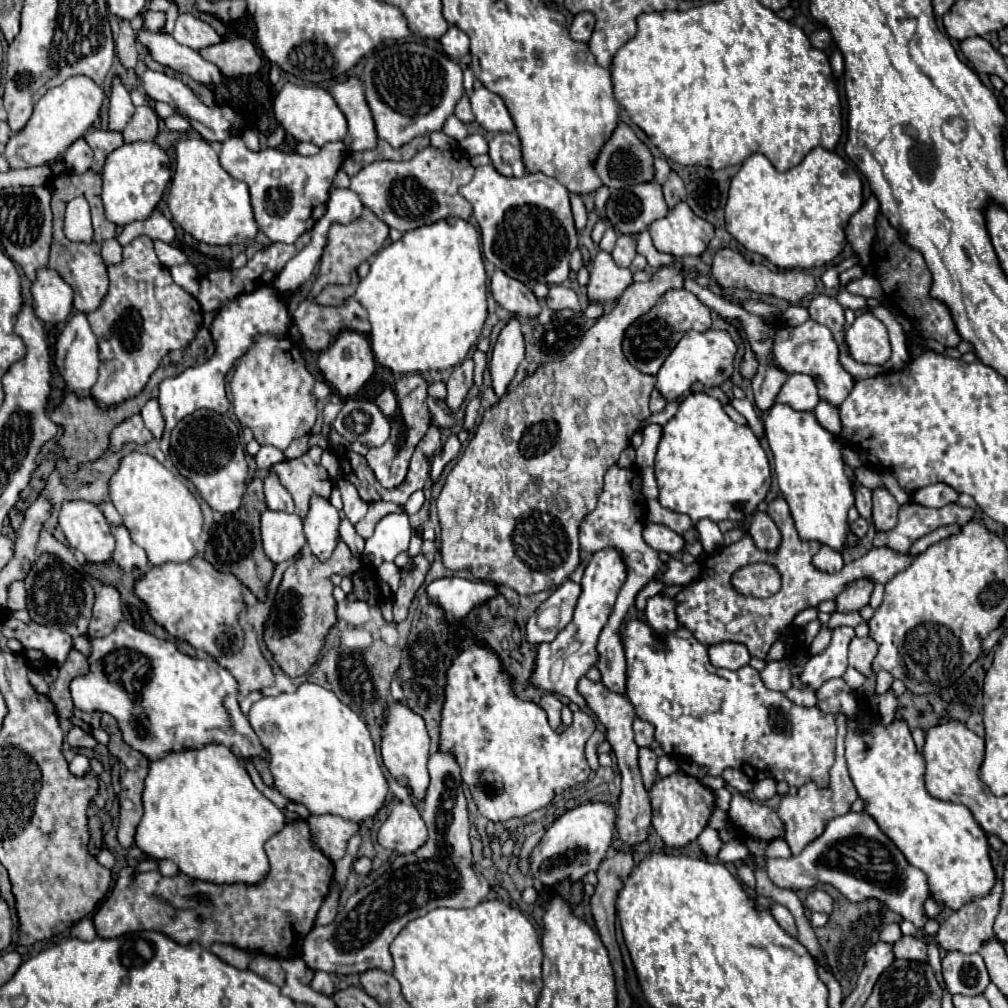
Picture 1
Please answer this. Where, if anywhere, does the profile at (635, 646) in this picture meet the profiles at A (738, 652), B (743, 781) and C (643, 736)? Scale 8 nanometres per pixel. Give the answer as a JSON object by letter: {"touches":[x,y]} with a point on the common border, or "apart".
{"A":{"touches":[721,667]},"B":{"touches":[738,769]},"C":{"touches":[650,723]}}

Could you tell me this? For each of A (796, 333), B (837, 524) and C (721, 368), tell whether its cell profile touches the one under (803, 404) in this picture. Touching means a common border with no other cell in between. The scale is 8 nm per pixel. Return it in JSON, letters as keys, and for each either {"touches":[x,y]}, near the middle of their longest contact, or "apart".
{"A":{"touches":[813,378]},"B":{"touches":[792,406]},"C":"apart"}

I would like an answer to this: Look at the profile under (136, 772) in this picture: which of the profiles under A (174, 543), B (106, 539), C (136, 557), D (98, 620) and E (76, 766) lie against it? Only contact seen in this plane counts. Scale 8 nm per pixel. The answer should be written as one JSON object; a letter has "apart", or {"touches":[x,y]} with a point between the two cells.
{"A":"apart","B":"apart","C":"apart","D":"apart","E":"apart"}

